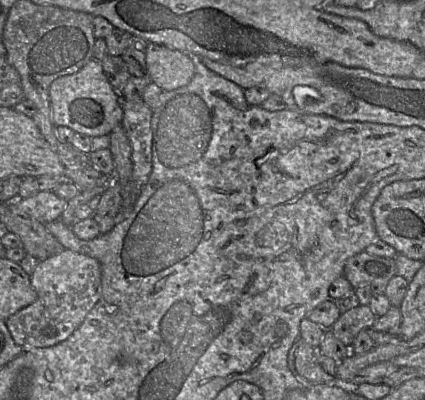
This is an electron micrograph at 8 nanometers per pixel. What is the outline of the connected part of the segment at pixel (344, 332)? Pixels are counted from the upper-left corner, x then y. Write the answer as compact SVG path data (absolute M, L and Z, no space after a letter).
M358 305L344 313L330 327L334 337L345 346L350 347L362 330L368 330L376 320L369 306Z

